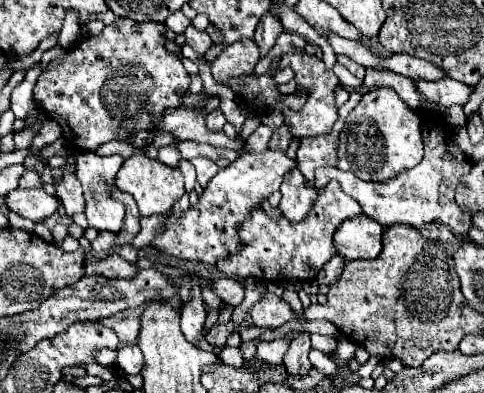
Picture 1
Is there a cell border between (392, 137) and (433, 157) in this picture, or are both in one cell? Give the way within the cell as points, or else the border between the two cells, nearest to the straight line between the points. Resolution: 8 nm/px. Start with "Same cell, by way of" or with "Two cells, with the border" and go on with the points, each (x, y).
Two cells, with the border (349, 171), (352, 171), (354, 175), (357, 175), (364, 181), (382, 182), (396, 177), (404, 169), (415, 167), (424, 156), (422, 137), (424, 115)

